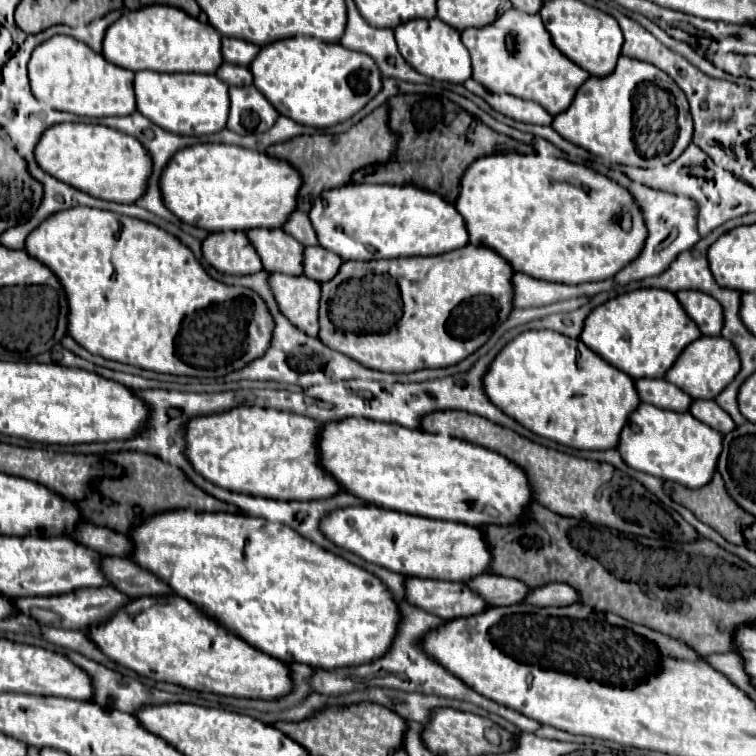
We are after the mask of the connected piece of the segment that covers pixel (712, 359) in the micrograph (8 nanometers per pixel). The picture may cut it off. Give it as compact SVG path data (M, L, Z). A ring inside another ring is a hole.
M700 336L684 348L672 368L666 372L666 380L686 392L690 398L716 398L740 370L740 358L732 342L722 336Z

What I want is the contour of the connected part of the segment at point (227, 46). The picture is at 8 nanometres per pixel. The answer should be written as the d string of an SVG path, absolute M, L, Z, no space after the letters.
M222 38L224 62L248 66L256 58L258 50L260 50L260 46L256 46L252 42L244 42L244 40L236 40L236 38Z

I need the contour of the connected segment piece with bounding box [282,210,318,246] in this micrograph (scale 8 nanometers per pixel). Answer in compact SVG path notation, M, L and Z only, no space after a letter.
M294 210L282 228L286 234L292 234L302 246L316 246L318 244L316 234L312 230L312 224L308 220L308 214L304 214L300 210Z

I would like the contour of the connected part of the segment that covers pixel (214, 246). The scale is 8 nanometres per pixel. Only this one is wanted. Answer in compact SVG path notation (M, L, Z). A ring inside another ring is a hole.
M246 232L208 234L202 242L202 254L222 274L244 276L262 270L262 262L250 246Z

